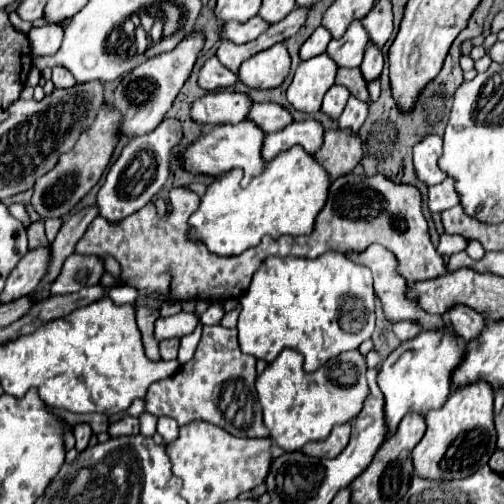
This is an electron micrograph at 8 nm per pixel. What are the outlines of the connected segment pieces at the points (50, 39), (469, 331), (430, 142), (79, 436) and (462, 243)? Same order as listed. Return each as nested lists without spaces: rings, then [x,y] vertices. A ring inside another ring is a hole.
[[[55,24],[39,26],[39,28],[31,28],[27,36],[31,42],[33,56],[53,56],[63,40],[63,28]]]
[[[457,304],[453,308],[449,308],[445,312],[445,316],[449,318],[449,322],[453,324],[455,332],[459,332],[459,336],[467,342],[475,336],[479,336],[479,332],[483,330],[483,318],[479,312],[475,312],[473,308],[465,306],[465,304]]]
[[[437,134],[425,136],[413,148],[413,164],[415,164],[417,176],[419,176],[419,180],[427,182],[429,186],[439,184],[447,178],[447,172],[443,172],[437,164],[441,154],[443,154],[443,138]]]
[[[77,424],[77,426],[73,428],[73,436],[75,436],[75,440],[77,440],[77,446],[75,446],[75,448],[81,452],[81,450],[87,448],[87,442],[89,442],[89,438],[93,436],[93,430],[91,430],[89,424]]]
[[[441,234],[441,242],[439,242],[439,254],[441,256],[451,256],[459,250],[465,250],[467,240],[463,236],[455,236],[455,234]]]

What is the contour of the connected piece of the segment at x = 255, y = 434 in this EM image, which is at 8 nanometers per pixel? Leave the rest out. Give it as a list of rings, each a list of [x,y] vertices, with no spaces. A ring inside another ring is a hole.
[[[203,326],[203,334],[195,356],[185,362],[173,376],[159,380],[149,386],[145,396],[145,412],[153,416],[171,416],[177,420],[179,426],[191,420],[205,420],[225,428],[227,432],[243,438],[267,438],[269,432],[261,418],[261,408],[255,392],[255,358],[243,354],[237,342],[235,328],[217,326]],[[231,380],[231,418],[219,408],[223,384]]]

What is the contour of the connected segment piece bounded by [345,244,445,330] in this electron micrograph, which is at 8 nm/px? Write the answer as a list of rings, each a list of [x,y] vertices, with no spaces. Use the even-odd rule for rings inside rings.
[[[371,244],[367,250],[363,252],[349,252],[345,254],[345,258],[353,260],[355,264],[361,264],[361,266],[367,266],[373,270],[373,278],[375,278],[375,296],[379,298],[381,306],[383,306],[383,314],[385,318],[391,322],[391,324],[397,324],[401,320],[409,320],[409,322],[415,322],[419,324],[423,330],[437,330],[437,328],[443,328],[445,326],[445,320],[441,314],[429,314],[429,312],[423,312],[423,308],[419,306],[419,302],[415,298],[409,298],[407,296],[407,280],[399,274],[397,270],[397,258],[387,252],[383,246],[379,244]]]

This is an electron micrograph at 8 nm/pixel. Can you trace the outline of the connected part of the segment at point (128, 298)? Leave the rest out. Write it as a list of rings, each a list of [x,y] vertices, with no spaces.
[[[121,286],[121,288],[113,288],[107,296],[115,302],[115,304],[133,304],[137,298],[139,290],[135,286]]]

